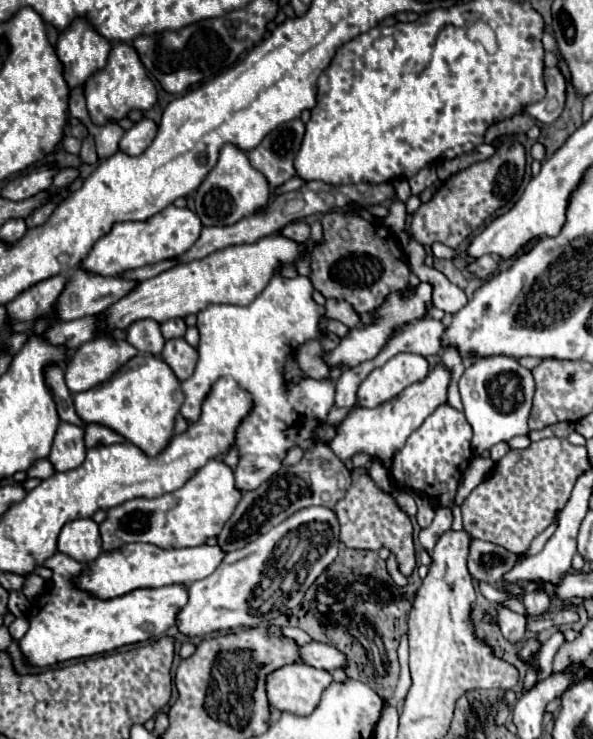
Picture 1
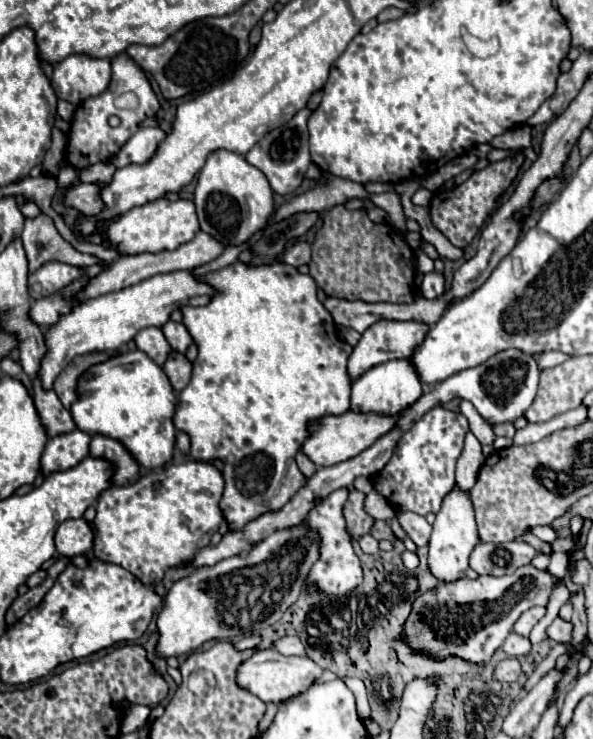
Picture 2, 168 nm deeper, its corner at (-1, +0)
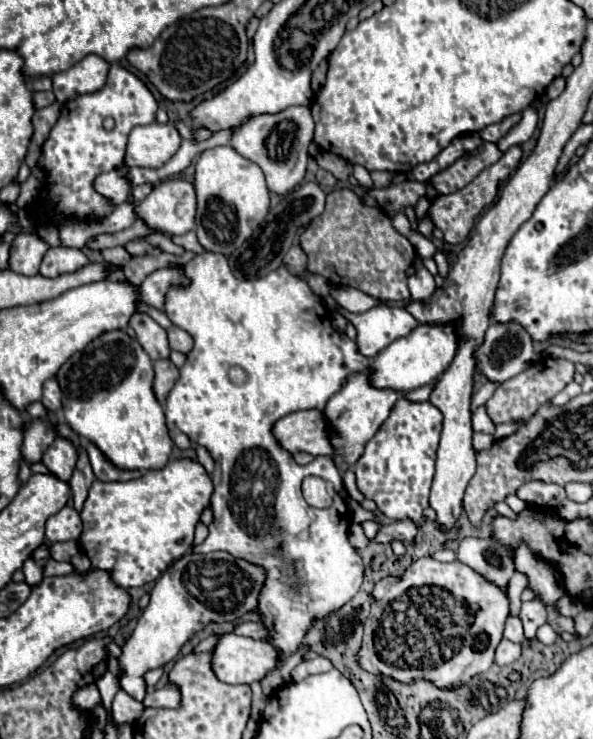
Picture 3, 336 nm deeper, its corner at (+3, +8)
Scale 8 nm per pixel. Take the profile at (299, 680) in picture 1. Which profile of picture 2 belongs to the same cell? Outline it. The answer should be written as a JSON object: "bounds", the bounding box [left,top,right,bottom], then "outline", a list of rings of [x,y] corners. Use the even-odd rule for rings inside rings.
{"bounds":[238,649,322,703],"outline":[[[262,649],[244,661],[238,669],[238,685],[258,695],[264,703],[282,703],[290,697],[302,695],[306,689],[314,685],[314,681],[322,675],[322,667],[318,667],[310,657],[286,657],[276,649]]]}

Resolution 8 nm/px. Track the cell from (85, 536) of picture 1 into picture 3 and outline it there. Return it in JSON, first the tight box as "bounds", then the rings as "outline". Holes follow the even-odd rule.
{"bounds":[46,505,82,543],"outline":[[[66,505],[46,521],[46,539],[50,543],[70,541],[70,539],[76,541],[80,533],[82,533],[82,521],[74,507]]]}

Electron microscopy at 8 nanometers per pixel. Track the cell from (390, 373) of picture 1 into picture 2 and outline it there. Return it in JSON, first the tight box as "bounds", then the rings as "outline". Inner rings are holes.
{"bounds":[350,359,424,415],"outline":[[[396,359],[396,361],[388,361],[388,363],[368,369],[364,375],[360,375],[352,383],[350,409],[356,413],[374,411],[374,413],[382,413],[382,415],[392,415],[392,413],[398,413],[400,409],[412,405],[422,393],[424,393],[424,387],[418,377],[418,371],[414,369],[414,363],[408,359]]]}

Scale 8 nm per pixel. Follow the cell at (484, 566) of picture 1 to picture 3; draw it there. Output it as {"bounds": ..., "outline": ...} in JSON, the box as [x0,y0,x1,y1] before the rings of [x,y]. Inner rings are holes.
{"bounds":[458,539,516,593],"outline":[[[462,539],[458,547],[458,561],[482,573],[486,581],[498,585],[504,593],[508,591],[508,581],[516,573],[512,555],[494,539]]]}

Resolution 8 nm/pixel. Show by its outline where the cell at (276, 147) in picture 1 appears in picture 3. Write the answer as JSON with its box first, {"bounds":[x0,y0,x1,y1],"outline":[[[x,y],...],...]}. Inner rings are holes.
{"bounds":[230,107,314,195],"outline":[[[290,107],[284,109],[282,113],[274,115],[264,113],[262,117],[252,117],[250,121],[246,121],[246,125],[242,125],[242,129],[238,129],[232,135],[230,145],[242,157],[250,159],[264,171],[268,189],[272,193],[284,195],[304,179],[306,161],[308,161],[308,143],[312,141],[312,137],[314,137],[314,119],[310,115],[310,109]]]}

